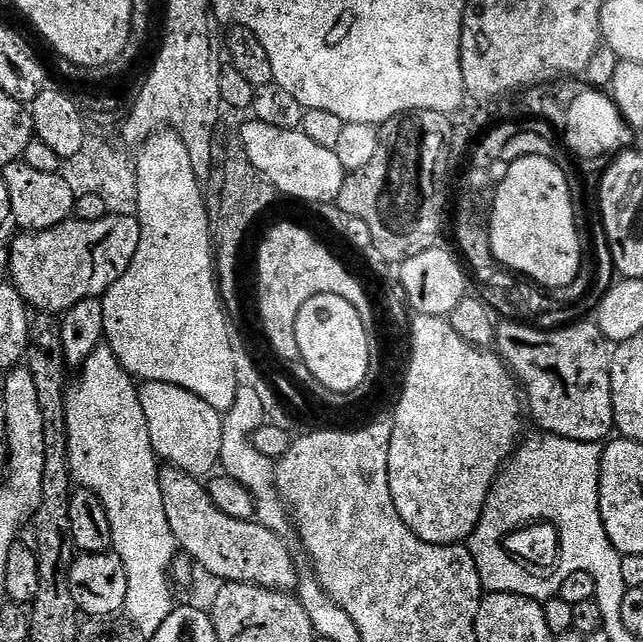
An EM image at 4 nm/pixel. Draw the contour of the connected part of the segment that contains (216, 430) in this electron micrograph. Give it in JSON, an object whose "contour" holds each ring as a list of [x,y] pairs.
{"contour":[[[143,381],[139,398],[146,414],[151,444],[157,455],[171,467],[180,468],[197,478],[219,465],[222,448],[223,415],[208,402],[172,383]]]}

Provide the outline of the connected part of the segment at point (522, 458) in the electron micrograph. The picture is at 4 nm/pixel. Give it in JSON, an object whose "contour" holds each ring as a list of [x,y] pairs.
{"contour":[[[540,434],[537,437],[537,440],[530,441],[528,445],[525,443],[515,453],[506,471],[493,484],[480,525],[470,537],[470,547],[476,558],[480,587],[485,593],[518,594],[531,600],[545,602],[559,593],[566,578],[562,578],[562,581],[554,578],[552,582],[544,582],[530,574],[518,574],[518,566],[512,564],[502,554],[500,546],[504,546],[504,532],[536,518],[552,520],[562,531],[566,528],[577,528],[579,524],[602,525],[600,513],[602,448],[600,444],[567,440],[551,434]]]}

